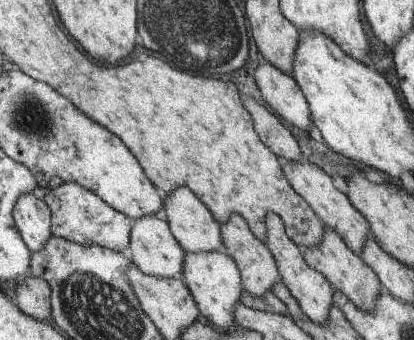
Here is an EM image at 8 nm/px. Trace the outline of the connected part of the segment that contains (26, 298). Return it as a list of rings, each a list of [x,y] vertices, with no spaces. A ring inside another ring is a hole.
[[[33,274],[25,277],[16,288],[17,306],[38,321],[52,316],[50,283]]]

